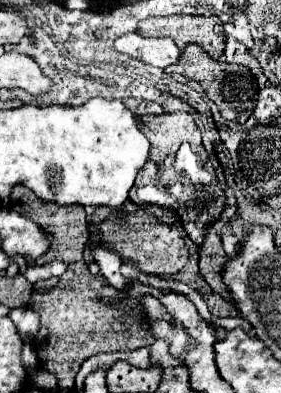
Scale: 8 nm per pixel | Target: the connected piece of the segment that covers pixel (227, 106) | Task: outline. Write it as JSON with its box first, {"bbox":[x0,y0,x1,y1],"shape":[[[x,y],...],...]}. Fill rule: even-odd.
{"bbox":[172,44,258,120],"shape":[[[188,44],[184,48],[180,60],[172,66],[172,72],[180,72],[182,76],[196,80],[204,88],[208,98],[218,106],[222,118],[226,118],[226,120],[236,120],[238,110],[242,110],[236,106],[242,102],[254,102],[256,94],[258,94],[258,84],[246,66],[230,64],[230,62],[222,62],[222,60],[212,60],[198,44]]]}

